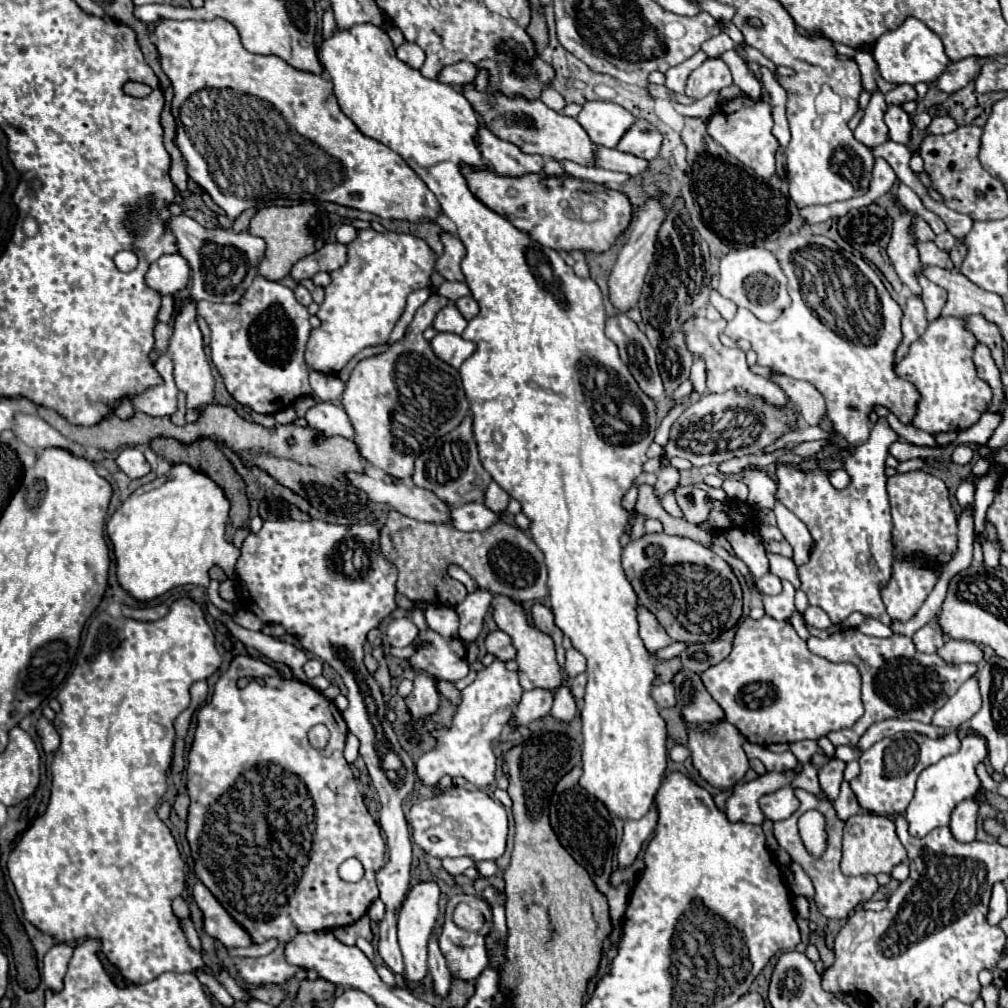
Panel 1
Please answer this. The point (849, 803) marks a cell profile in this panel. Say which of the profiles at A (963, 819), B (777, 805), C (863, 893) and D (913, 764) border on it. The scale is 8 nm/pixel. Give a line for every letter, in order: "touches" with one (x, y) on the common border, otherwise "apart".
A: apart
B: apart
C: touches (837, 813)
D: touches (855, 795)

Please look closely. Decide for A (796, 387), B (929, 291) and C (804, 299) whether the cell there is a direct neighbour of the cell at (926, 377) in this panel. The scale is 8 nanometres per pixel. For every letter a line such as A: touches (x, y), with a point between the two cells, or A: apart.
A: apart
B: touches (936, 318)
C: touches (911, 384)

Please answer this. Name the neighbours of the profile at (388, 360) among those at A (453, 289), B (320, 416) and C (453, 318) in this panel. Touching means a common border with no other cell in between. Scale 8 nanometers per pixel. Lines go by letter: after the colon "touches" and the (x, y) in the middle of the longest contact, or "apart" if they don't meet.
A: touches (443, 296)
B: touches (348, 419)
C: touches (438, 311)

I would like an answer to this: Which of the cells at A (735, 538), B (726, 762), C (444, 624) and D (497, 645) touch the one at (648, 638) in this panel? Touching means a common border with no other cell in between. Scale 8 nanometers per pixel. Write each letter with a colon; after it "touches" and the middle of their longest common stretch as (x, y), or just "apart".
A: apart
B: apart
C: apart
D: apart

